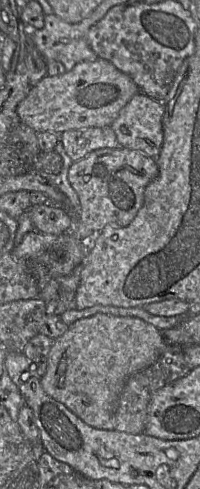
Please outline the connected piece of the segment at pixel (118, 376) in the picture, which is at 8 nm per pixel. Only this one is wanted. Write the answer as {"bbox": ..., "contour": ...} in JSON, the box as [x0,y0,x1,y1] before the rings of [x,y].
{"bbox":[40,313,165,430],"contour":[[[97,313],[73,322],[62,336],[54,340],[48,355],[47,371],[40,382],[49,396],[64,404],[87,425],[96,429],[113,430],[114,412],[126,380],[153,365],[165,347],[162,332],[155,326],[135,317]]]}

